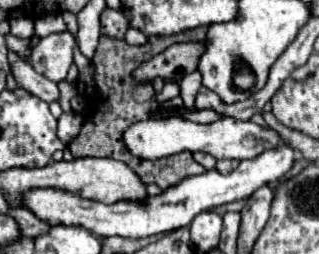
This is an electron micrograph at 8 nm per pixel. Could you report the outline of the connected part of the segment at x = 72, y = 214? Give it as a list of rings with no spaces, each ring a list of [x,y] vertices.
[[[288,144],[278,146],[276,150],[262,152],[258,158],[252,160],[242,160],[236,170],[230,174],[220,174],[216,168],[206,170],[204,174],[198,176],[188,176],[180,180],[178,184],[162,190],[158,196],[146,196],[140,200],[120,200],[114,204],[100,204],[92,200],[84,200],[76,194],[70,192],[60,192],[60,190],[36,190],[28,192],[24,198],[24,208],[40,216],[42,220],[48,220],[52,226],[62,224],[62,226],[82,226],[88,232],[96,236],[124,236],[124,238],[148,238],[154,234],[164,234],[172,232],[184,226],[190,226],[196,214],[216,208],[220,204],[228,204],[234,200],[244,200],[250,198],[260,186],[278,180],[284,176],[294,164],[294,150]]]

